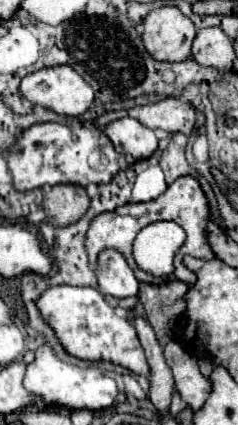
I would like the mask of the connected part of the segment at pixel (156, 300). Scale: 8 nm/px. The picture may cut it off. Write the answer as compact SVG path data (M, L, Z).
M178 280L167 281L162 285L140 283L140 303L146 309L148 321L160 341L160 345L168 343L168 319L178 317L186 311L186 291L188 285Z

